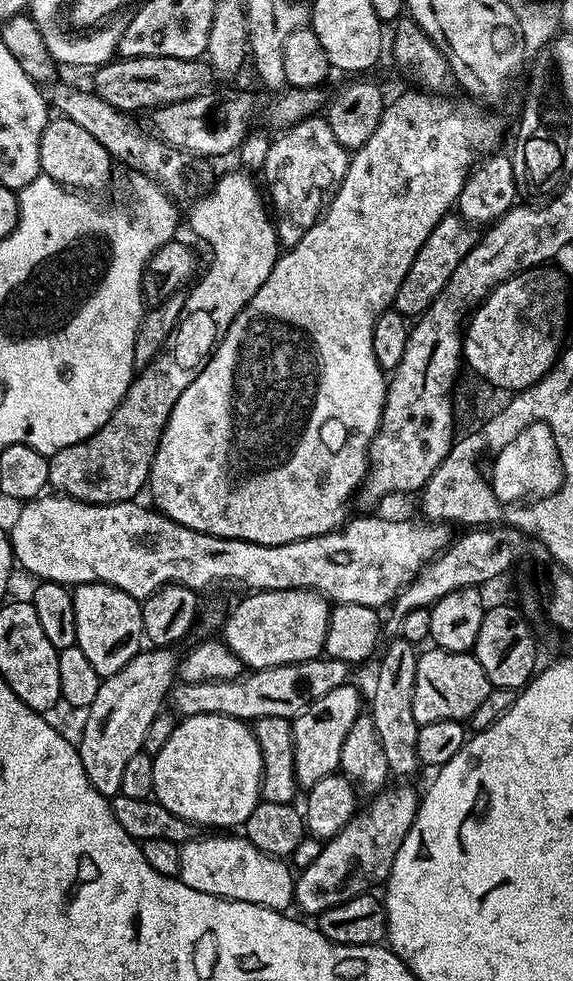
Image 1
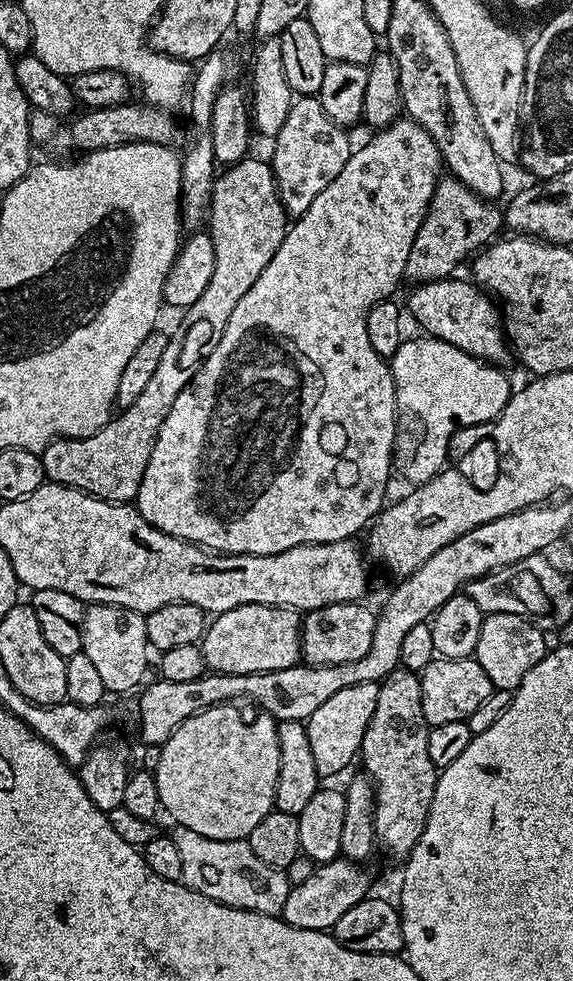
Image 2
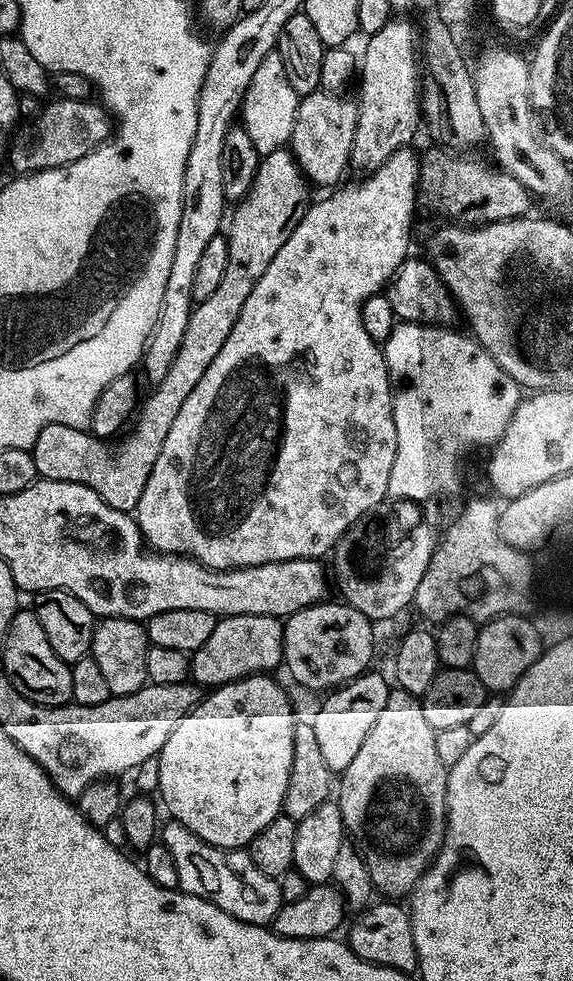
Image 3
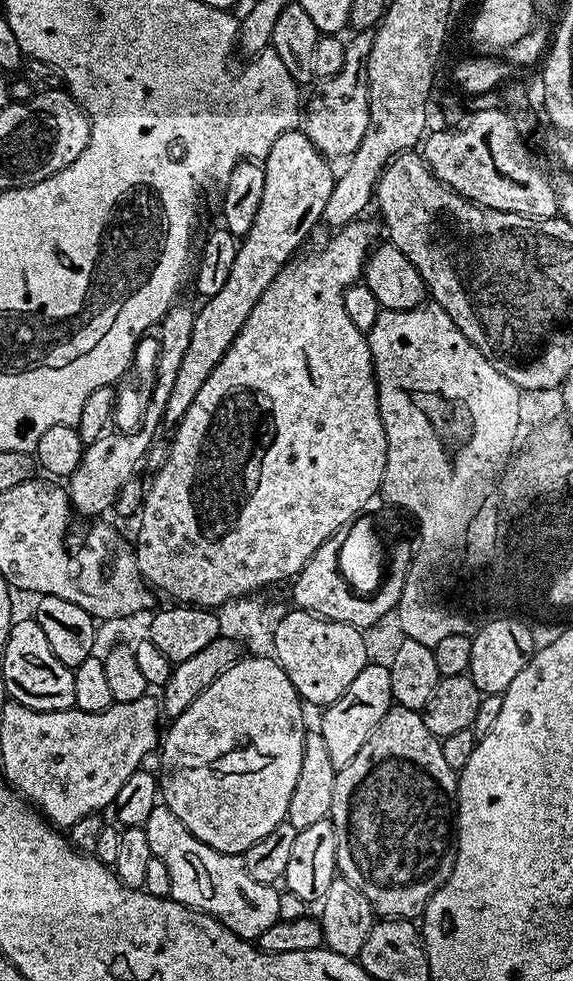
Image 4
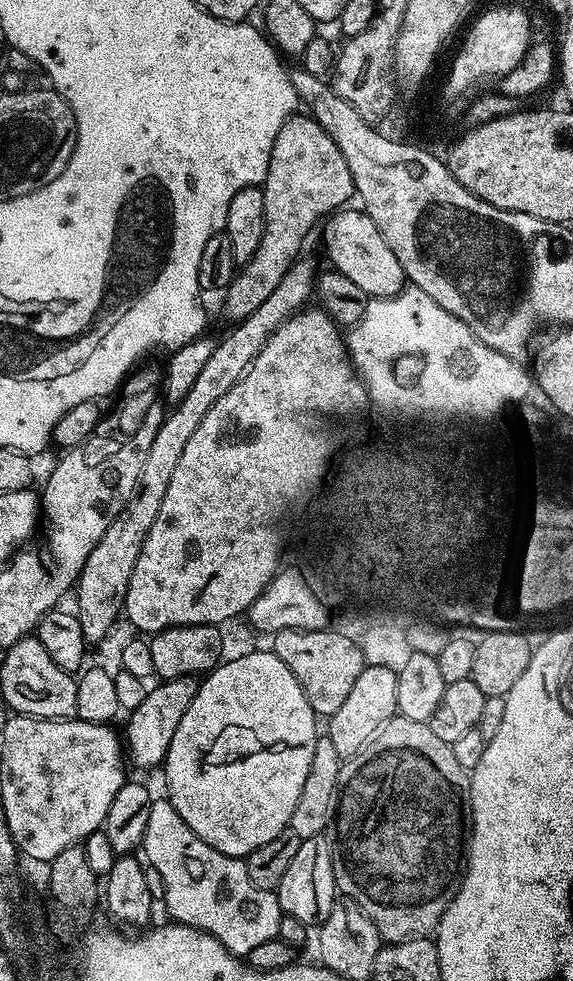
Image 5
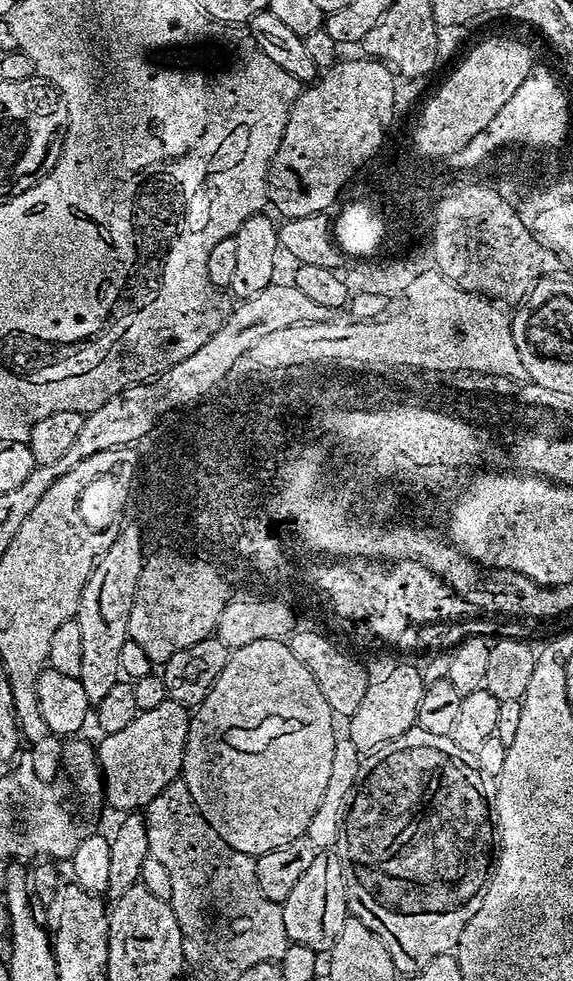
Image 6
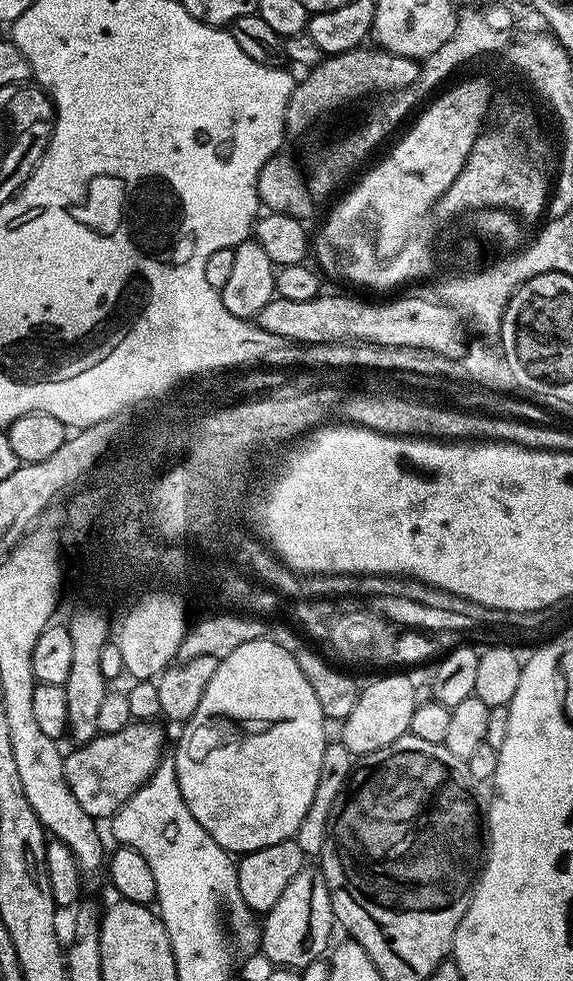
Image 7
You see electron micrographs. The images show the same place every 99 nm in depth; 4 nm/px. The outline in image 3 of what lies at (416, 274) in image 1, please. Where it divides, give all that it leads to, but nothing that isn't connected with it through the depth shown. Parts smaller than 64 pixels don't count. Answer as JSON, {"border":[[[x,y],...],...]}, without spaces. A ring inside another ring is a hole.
{"border":[[[432,146],[428,153],[420,156],[420,186],[419,195],[422,204],[432,212],[437,212],[448,222],[455,222],[461,226],[479,226],[482,224],[493,224],[499,220],[519,220],[529,215],[528,207],[534,203],[533,197],[527,188],[518,182],[509,172],[497,166],[495,163],[483,160],[476,154],[461,154],[456,150],[449,150],[443,146]]]}

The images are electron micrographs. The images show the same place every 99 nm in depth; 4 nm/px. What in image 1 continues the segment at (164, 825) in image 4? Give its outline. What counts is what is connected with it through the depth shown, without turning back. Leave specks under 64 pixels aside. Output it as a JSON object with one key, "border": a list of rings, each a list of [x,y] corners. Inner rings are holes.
{"border":[[[204,834],[201,840],[193,838],[181,844],[180,853],[182,870],[178,878],[190,886],[190,890],[202,890],[202,894],[266,906],[275,912],[284,912],[293,907],[293,869],[281,857],[263,853],[243,835]]]}

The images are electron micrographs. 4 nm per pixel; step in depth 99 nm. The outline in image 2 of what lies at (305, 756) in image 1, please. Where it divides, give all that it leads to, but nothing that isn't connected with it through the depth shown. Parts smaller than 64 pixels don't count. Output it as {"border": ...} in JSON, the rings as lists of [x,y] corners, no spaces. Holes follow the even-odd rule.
{"border":[[[362,682],[358,686],[346,686],[346,690],[338,690],[334,698],[322,702],[318,710],[306,722],[310,734],[310,750],[314,753],[314,766],[318,766],[321,778],[336,776],[344,772],[360,754],[362,738],[366,734],[366,726],[370,726],[370,718],[374,714],[374,705],[378,702],[377,682]]]}

